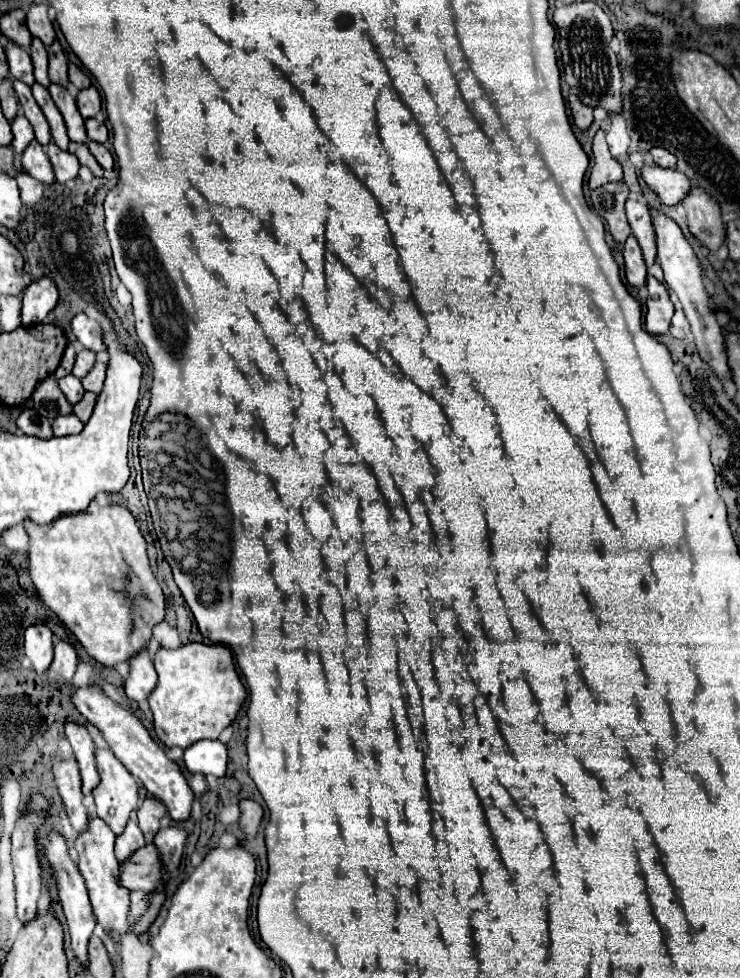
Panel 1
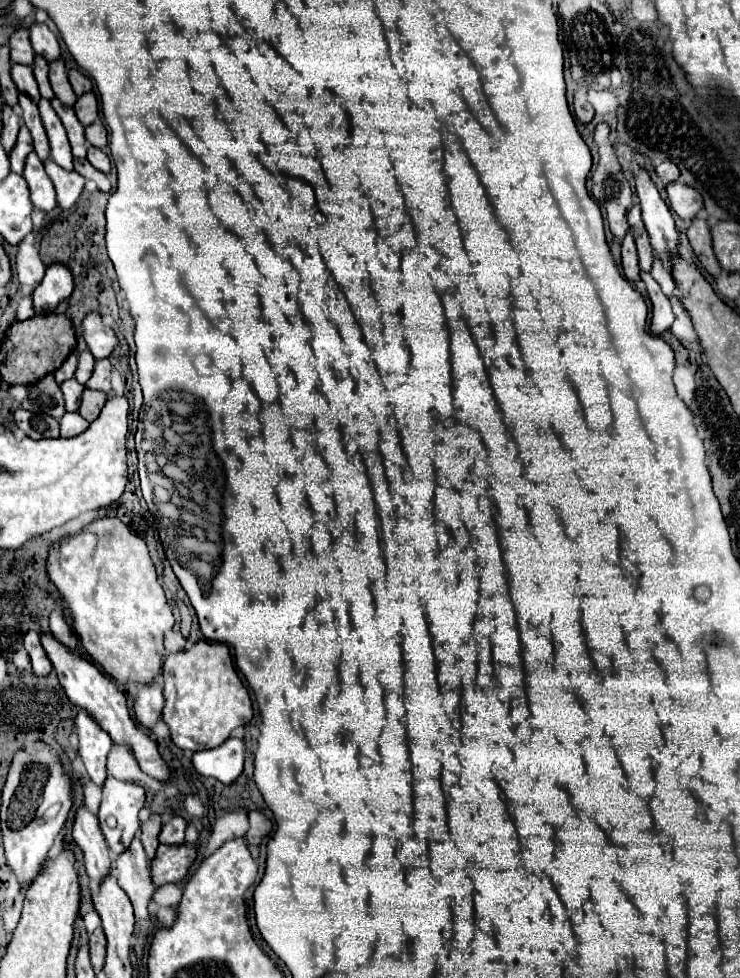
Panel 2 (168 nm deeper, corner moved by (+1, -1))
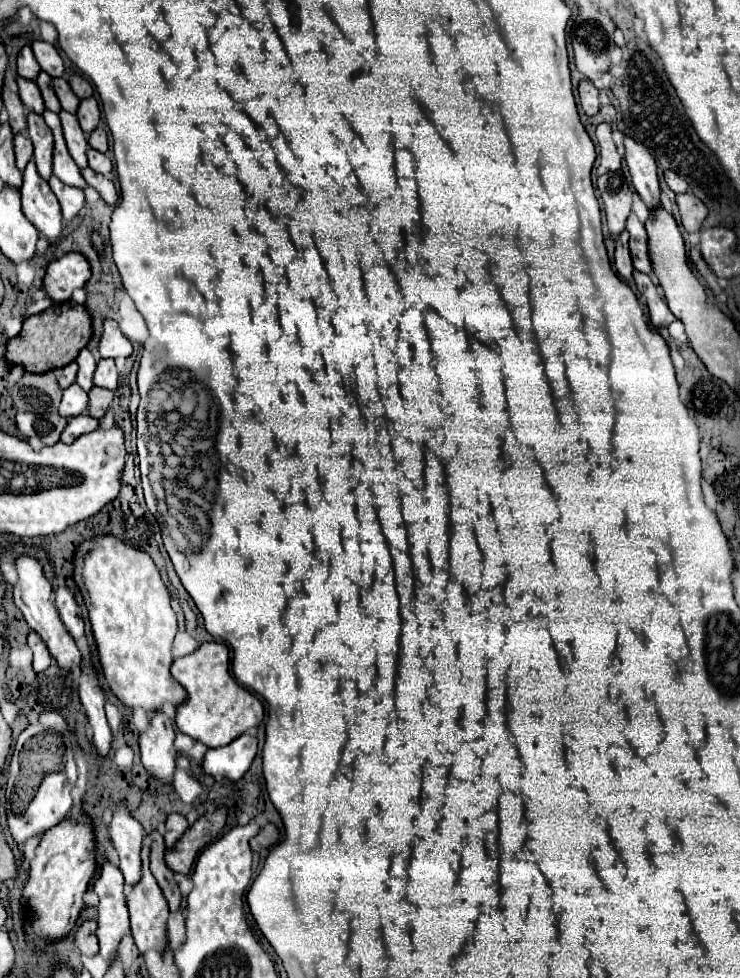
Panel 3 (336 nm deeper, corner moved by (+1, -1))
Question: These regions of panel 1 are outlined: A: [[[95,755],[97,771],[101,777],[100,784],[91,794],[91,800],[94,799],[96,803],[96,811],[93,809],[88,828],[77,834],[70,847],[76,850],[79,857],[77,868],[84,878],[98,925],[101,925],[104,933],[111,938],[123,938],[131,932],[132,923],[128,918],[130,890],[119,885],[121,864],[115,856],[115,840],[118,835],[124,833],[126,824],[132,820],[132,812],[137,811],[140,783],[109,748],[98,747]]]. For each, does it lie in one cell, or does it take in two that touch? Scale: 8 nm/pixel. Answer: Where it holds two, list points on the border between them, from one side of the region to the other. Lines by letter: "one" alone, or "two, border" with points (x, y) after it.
A: two, border (93, 815), (98, 816), (117, 835)

